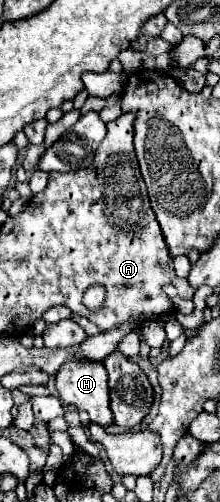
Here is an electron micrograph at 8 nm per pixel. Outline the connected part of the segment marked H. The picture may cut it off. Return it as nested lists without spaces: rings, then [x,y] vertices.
[[[69,360],[55,374],[55,386],[65,404],[73,404],[77,410],[85,410],[89,420],[99,426],[111,426],[113,416],[109,408],[107,370],[101,362]]]

